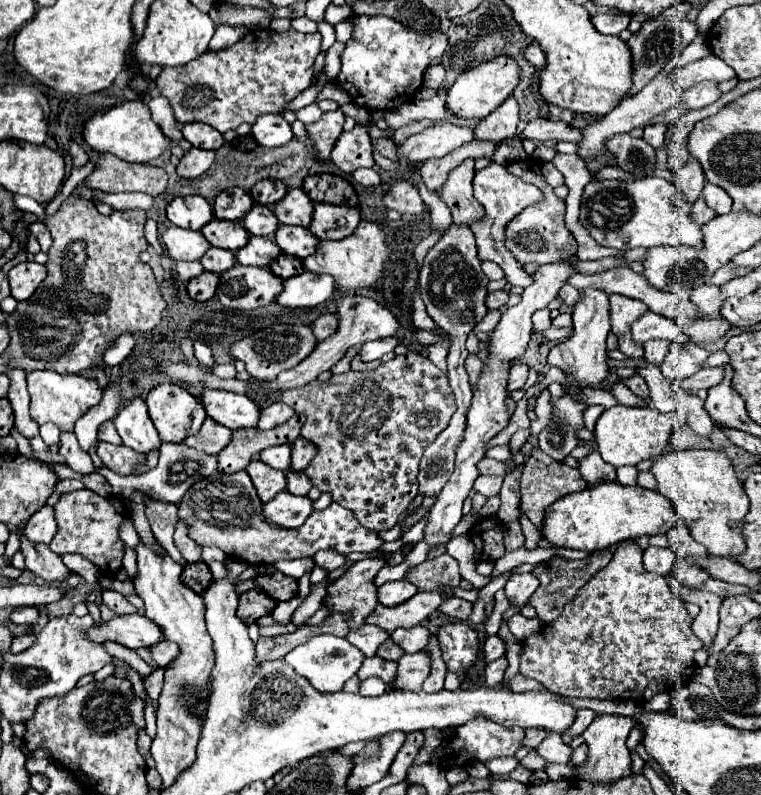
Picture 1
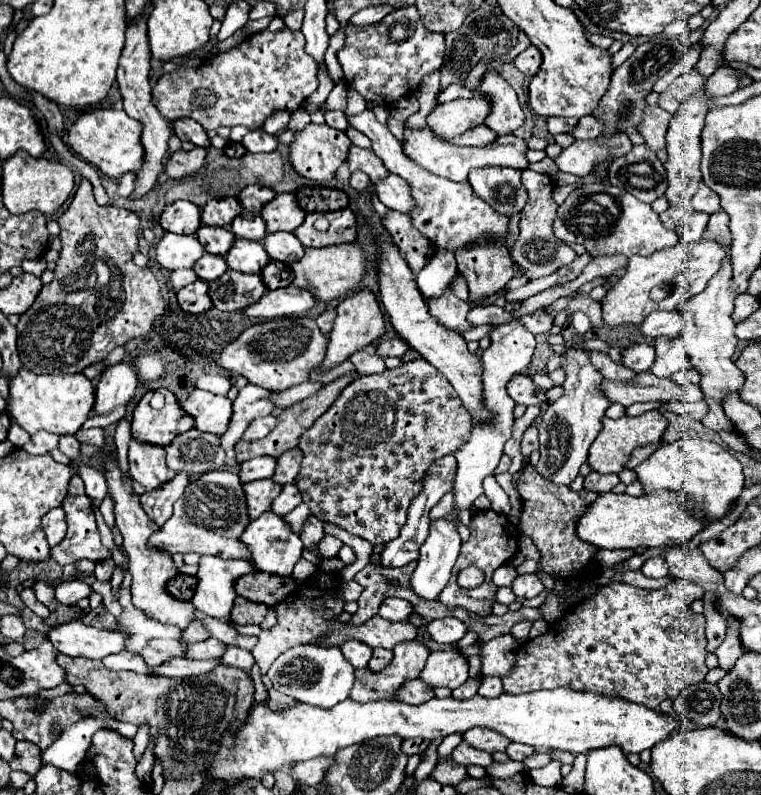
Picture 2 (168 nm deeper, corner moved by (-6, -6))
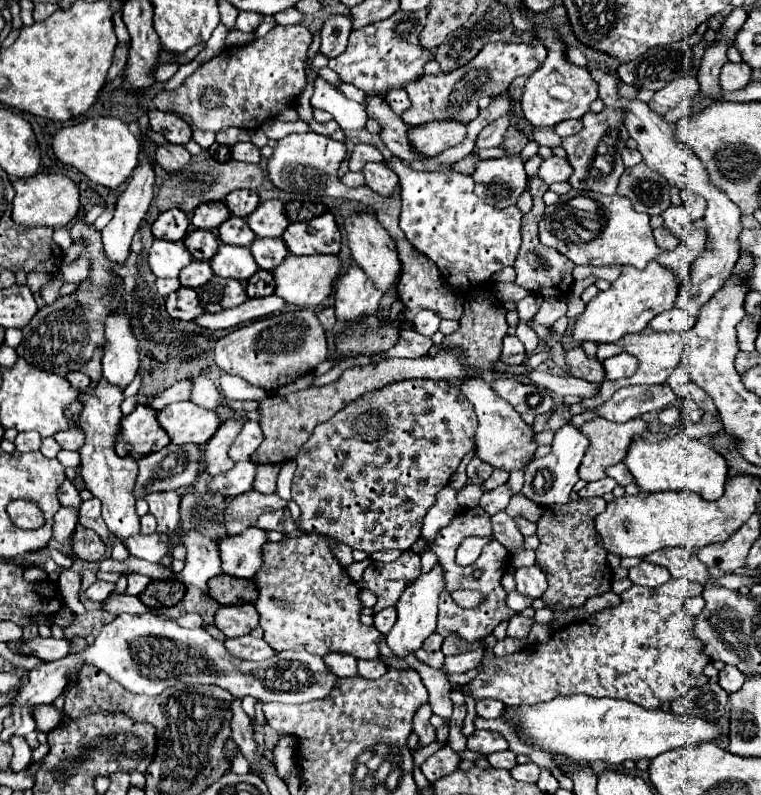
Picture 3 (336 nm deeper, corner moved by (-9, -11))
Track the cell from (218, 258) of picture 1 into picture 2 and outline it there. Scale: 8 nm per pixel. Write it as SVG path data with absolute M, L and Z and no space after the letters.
M206 252L206 254L192 266L192 270L198 274L200 280L210 282L210 280L220 278L220 274L224 274L224 272L228 270L228 266L226 266L224 258L220 258L220 256L212 256L212 254Z

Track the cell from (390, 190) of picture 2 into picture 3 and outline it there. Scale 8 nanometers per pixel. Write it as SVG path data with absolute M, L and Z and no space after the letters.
M367 163L363 175L365 175L365 185L371 187L381 197L393 195L399 185L397 175L391 169L387 169L385 163Z

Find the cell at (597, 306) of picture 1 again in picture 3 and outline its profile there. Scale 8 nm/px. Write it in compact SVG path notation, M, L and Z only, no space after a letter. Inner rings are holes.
M567 423L563 425L557 433L555 439L551 443L551 453L547 457L541 459L533 459L527 469L525 469L525 483L521 493L531 499L537 505L557 505L557 503L567 503L569 501L569 493L573 489L573 485L579 481L579 463L583 461L583 455L589 447L589 439L579 431L579 427ZM537 475L543 475L543 487L535 487L535 479Z

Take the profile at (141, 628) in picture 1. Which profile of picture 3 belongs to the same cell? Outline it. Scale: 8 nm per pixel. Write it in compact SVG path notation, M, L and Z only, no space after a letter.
M35 637L35 639L29 639L21 647L21 651L25 655L35 655L35 657L39 657L43 661L63 659L63 657L67 657L71 653L71 649L73 649L73 643L69 639L65 639L65 637L63 639L55 639L55 637L47 637L47 639Z

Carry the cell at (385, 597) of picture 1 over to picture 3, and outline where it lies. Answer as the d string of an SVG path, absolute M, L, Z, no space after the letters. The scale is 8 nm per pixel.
M387 607L387 609L379 611L375 615L375 623L373 625L379 627L379 631L383 631L383 633L391 631L391 627L395 625L395 607Z

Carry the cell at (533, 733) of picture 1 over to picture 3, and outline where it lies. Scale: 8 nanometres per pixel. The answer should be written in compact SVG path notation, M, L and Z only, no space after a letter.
M503 751L503 753L491 753L489 755L489 763L495 769L511 769L517 765L517 755L513 751Z

